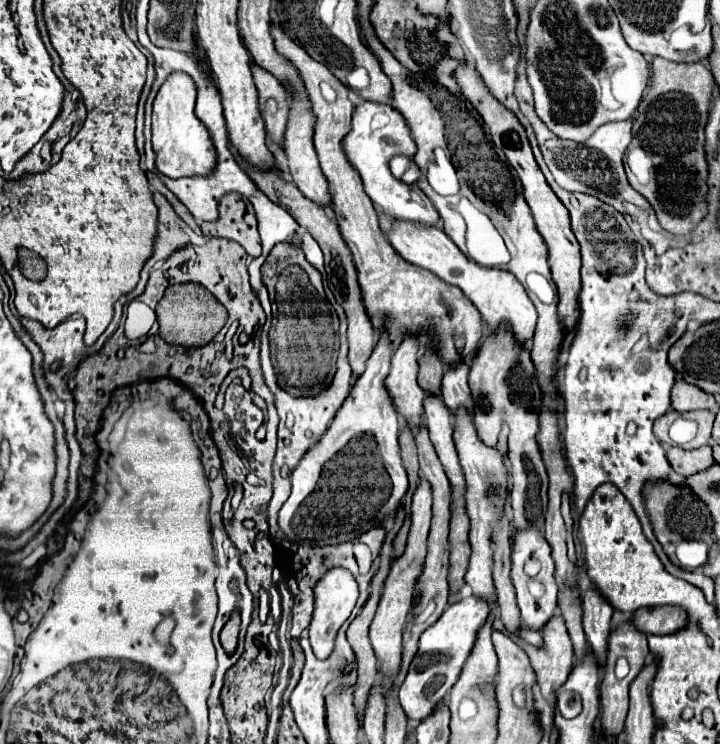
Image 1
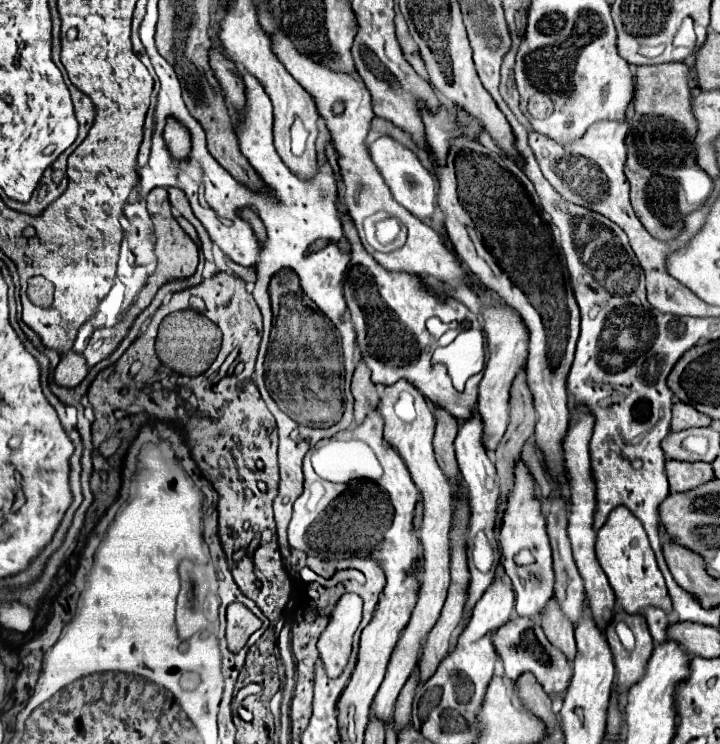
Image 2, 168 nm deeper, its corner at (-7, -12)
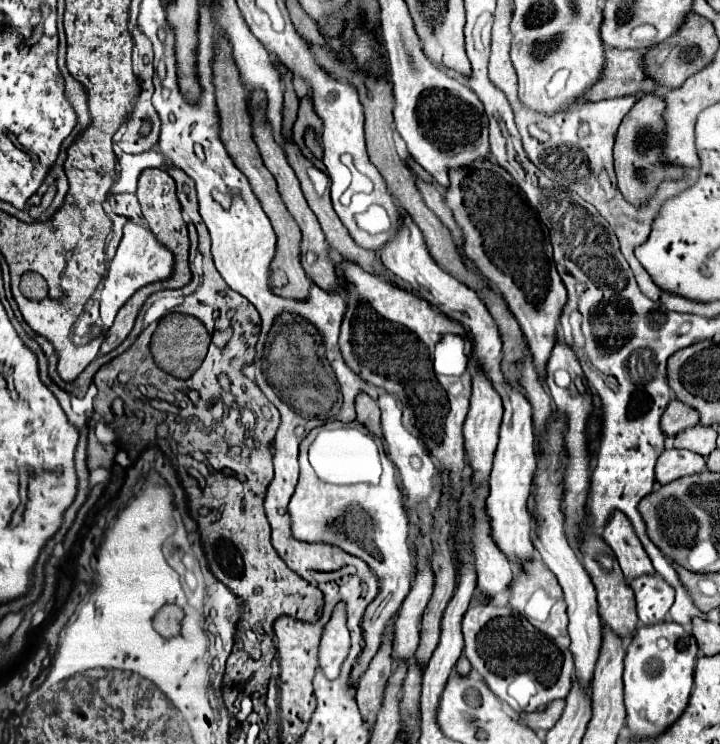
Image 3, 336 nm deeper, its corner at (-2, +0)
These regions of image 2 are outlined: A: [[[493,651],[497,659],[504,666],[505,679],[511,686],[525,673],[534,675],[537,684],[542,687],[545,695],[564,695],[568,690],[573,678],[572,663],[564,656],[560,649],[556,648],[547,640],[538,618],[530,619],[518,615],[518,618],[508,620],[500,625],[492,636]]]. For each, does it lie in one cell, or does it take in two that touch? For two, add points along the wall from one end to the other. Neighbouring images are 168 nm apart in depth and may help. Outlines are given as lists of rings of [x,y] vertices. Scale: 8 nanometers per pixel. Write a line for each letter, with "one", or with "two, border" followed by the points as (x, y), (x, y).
A: one

